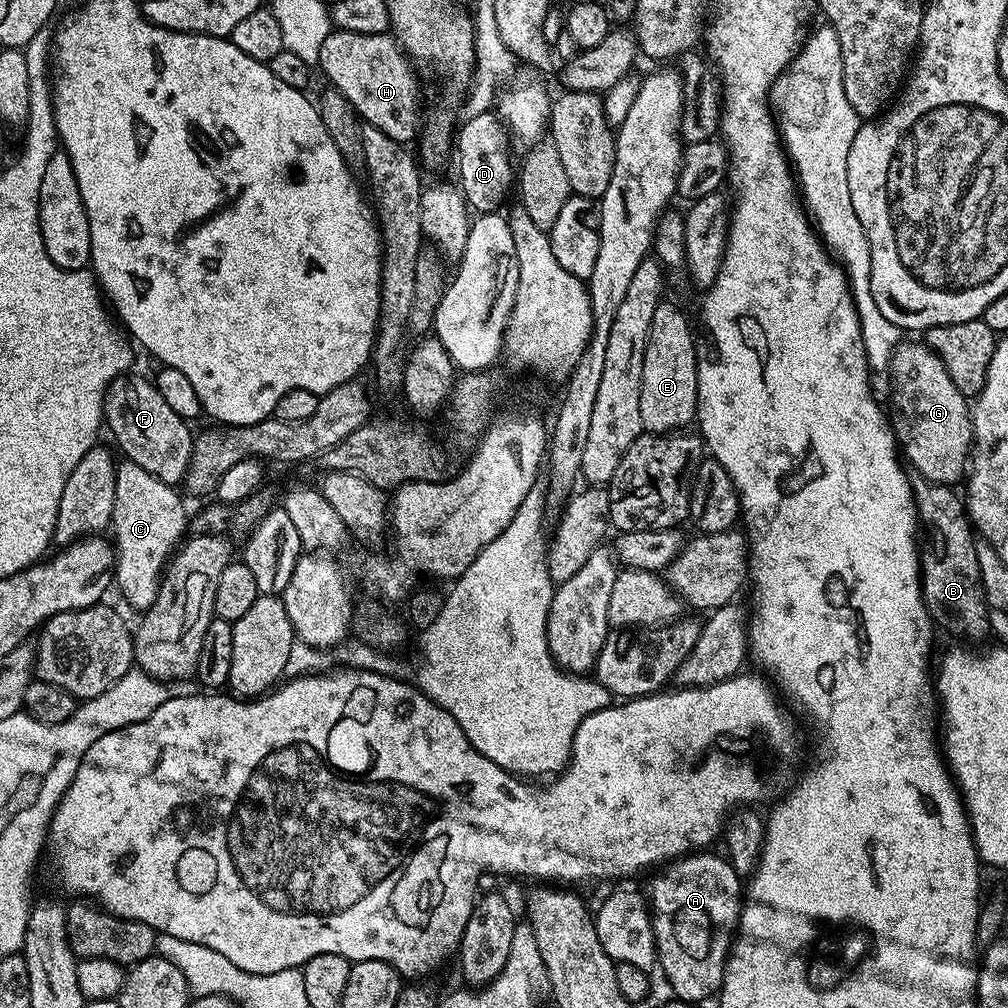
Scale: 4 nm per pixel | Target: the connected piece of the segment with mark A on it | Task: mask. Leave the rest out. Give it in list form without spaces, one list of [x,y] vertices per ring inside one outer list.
[[[701,850],[685,854],[679,860],[671,861],[655,873],[652,885],[646,891],[646,899],[652,914],[652,929],[656,939],[658,968],[664,971],[672,996],[692,1006],[699,1000],[708,1000],[719,993],[724,981],[724,963],[740,923],[742,907],[742,877],[732,869],[723,855],[711,856],[711,851]]]

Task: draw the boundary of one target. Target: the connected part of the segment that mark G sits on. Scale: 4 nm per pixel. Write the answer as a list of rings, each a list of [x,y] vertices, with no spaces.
[[[902,342],[894,350],[890,373],[892,372],[892,404],[900,417],[894,420],[896,442],[903,459],[917,471],[916,474],[935,484],[956,486],[965,479],[966,469],[970,463],[972,451],[972,414],[966,397],[950,382],[950,374],[946,374],[946,366],[923,342],[908,344]]]

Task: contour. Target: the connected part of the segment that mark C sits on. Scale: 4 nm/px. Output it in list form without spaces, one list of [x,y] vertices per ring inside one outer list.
[[[124,458],[117,463],[110,525],[110,532],[116,535],[114,584],[132,608],[146,610],[152,605],[160,589],[160,577],[189,531],[190,515],[176,491],[133,460]]]

